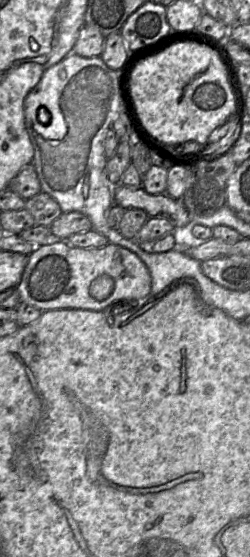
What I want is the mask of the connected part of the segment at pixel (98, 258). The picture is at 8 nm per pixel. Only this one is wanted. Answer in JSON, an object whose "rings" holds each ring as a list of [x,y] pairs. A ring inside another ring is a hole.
{"rings":[[[65,240],[36,246],[28,255],[21,281],[16,286],[20,302],[41,311],[56,309],[85,309],[100,311],[108,306],[119,306],[122,316],[129,310],[123,306],[140,305],[152,299],[151,276],[144,262],[132,251],[116,244],[108,243],[100,248],[77,248]],[[101,275],[109,275],[114,280],[112,293],[104,300],[96,300],[89,293],[90,284]]]}

